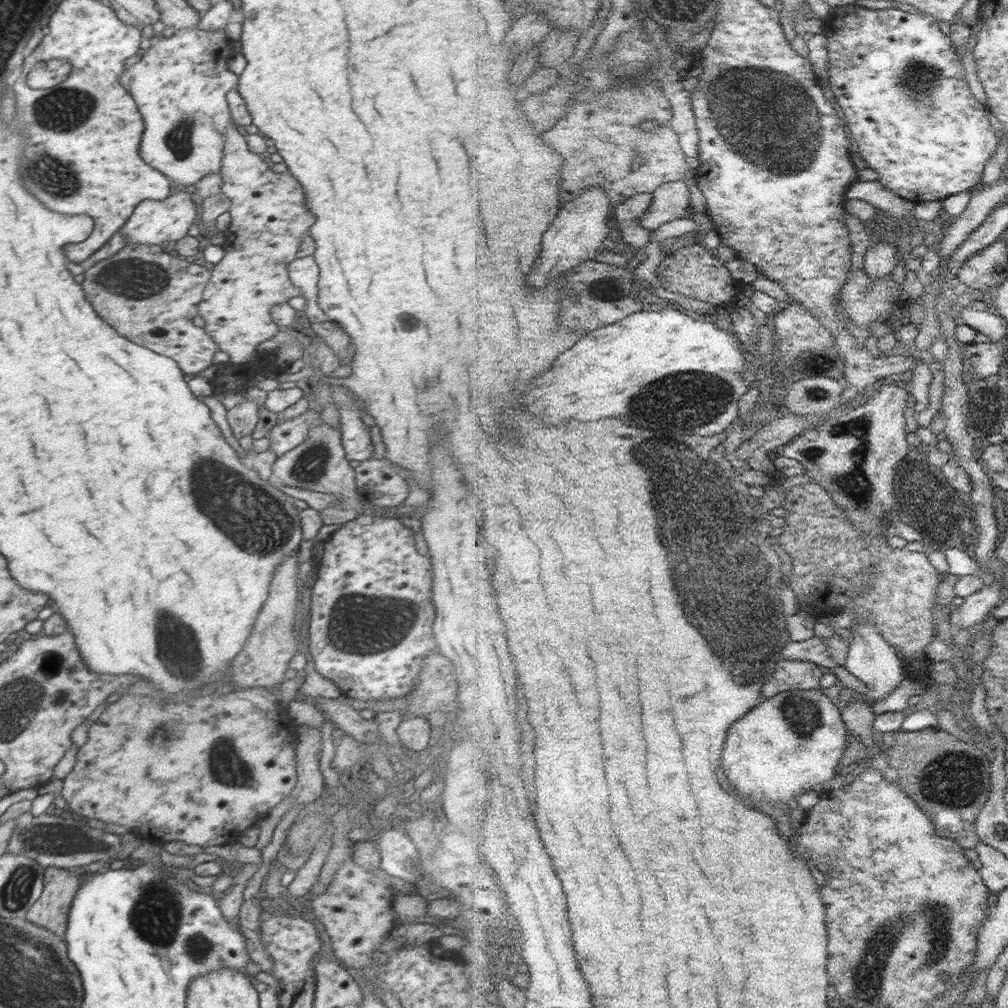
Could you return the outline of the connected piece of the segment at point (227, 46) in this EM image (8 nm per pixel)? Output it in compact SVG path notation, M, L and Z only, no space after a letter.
M198 25L193 28L180 28L176 29L170 37L155 38L152 42L152 46L146 50L146 54L142 56L140 62L136 62L136 66L124 70L124 74L120 76L120 82L126 86L126 90L130 90L133 100L138 104L140 108L140 114L144 118L144 134L142 134L142 142L140 142L140 154L142 154L142 160L146 164L150 164L152 168L160 170L168 179L170 183L178 184L178 189L185 189L186 187L197 185L198 181L204 179L208 175L214 175L215 172L221 172L221 160L224 150L225 132L230 127L237 127L232 121L232 115L230 115L230 106L226 100L226 94L229 90L237 89L238 82L240 82L240 76L230 72L227 62L235 55L234 48L232 48L232 41L229 40L223 30L201 30Z

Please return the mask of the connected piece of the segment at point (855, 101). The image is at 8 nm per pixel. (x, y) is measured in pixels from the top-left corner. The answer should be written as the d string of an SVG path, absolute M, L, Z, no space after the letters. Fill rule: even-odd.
M850 4L834 9L832 14L824 20L824 24L824 32L828 35L828 48L830 48L832 74L830 93L836 97L837 102L843 107L846 115L845 123L851 129L853 140L857 141L859 151L862 153L862 156L865 156L869 166L880 173L879 180L888 189L906 199L914 201L915 204L928 200L942 202L951 195L969 191L971 187L976 186L982 178L984 166L990 160L990 156L995 157L997 154L999 138L996 137L995 130L988 121L986 106L976 100L974 94L970 92L970 88L968 88L965 80L962 57L956 54L956 50L952 46L951 36L946 36L940 30L937 18L924 12L911 14L897 7L872 10L864 6Z

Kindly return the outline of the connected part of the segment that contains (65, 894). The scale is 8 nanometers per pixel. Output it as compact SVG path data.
M49 866L43 874L40 898L28 909L25 918L44 926L56 936L65 934L68 912L81 881L64 868Z

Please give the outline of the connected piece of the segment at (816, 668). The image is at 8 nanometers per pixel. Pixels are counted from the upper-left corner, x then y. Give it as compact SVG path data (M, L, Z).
M783 657L778 664L774 678L764 690L764 699L774 698L786 690L812 690L822 688L826 668L809 660L788 660Z

